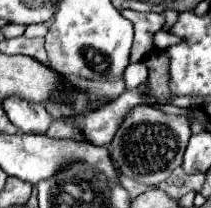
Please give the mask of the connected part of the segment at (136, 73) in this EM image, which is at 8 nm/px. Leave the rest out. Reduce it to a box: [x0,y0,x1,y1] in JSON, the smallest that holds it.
[124,61,148,90]

